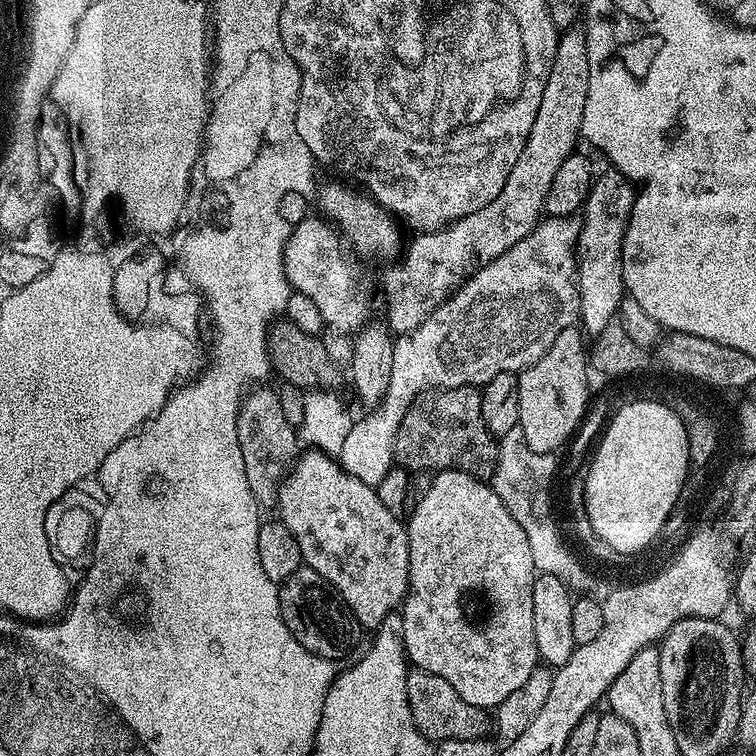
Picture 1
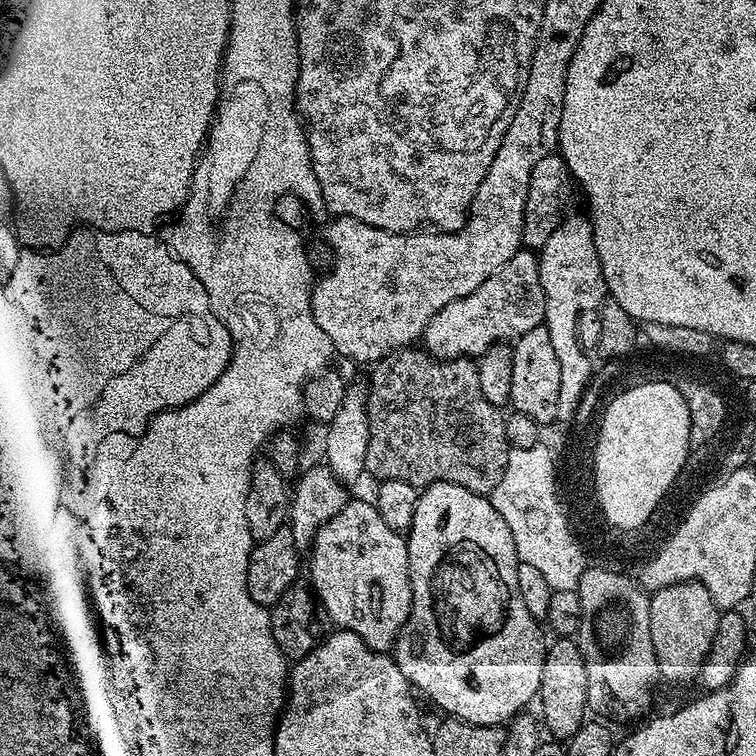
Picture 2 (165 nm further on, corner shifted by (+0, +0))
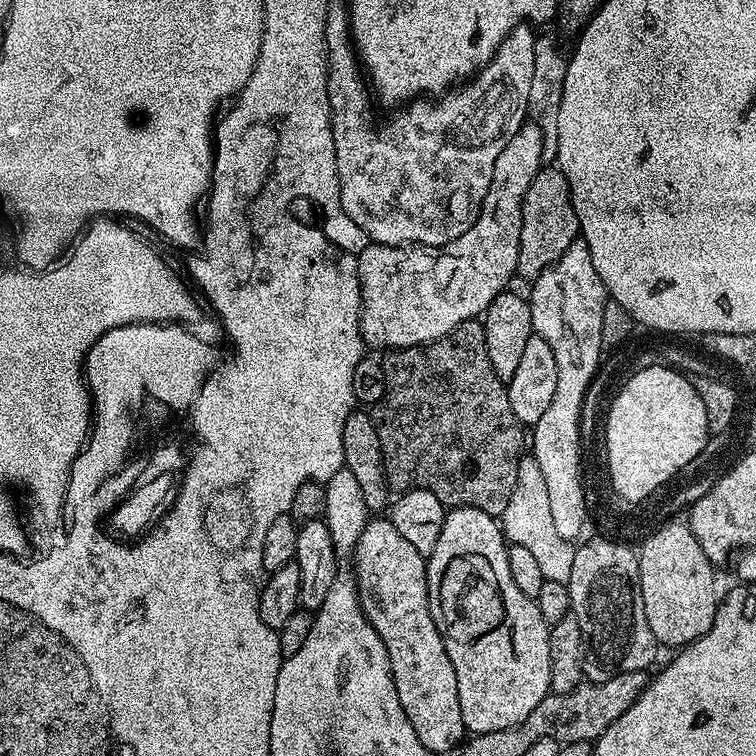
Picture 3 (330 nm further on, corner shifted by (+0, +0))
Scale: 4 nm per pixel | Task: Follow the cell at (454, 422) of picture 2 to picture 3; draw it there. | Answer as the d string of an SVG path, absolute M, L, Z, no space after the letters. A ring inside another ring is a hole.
M479 319L462 322L450 334L438 338L429 344L419 344L409 348L397 348L389 351L384 360L384 397L376 404L374 423L376 425L376 441L380 443L382 458L384 459L384 478L388 481L389 489L399 494L408 492L411 488L430 490L434 498L438 498L449 509L477 508L486 514L500 518L503 517L506 506L510 502L510 494L514 494L514 486L518 482L518 466L522 453L526 448L526 432L514 418L514 410L510 410L510 398L505 381L494 374L494 366L490 366L490 354L486 354L486 330Z

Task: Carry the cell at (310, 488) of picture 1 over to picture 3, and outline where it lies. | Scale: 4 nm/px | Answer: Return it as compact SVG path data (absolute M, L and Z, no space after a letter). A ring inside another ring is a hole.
M372 518L358 538L355 560L354 579L356 591L360 594L360 605L370 626L374 626L386 646L386 654L392 667L394 690L398 690L398 702L402 702L402 710L406 710L406 718L410 718L410 726L414 726L414 734L418 734L418 742L422 742L422 746L426 746L426 750L433 754L448 752L456 747L459 749L465 739L466 729L462 722L462 705L458 702L458 678L454 678L450 654L446 654L444 639L430 614L425 556L418 554L418 550L414 550L414 546L410 546L410 542L406 542L406 538L398 534L391 519Z

